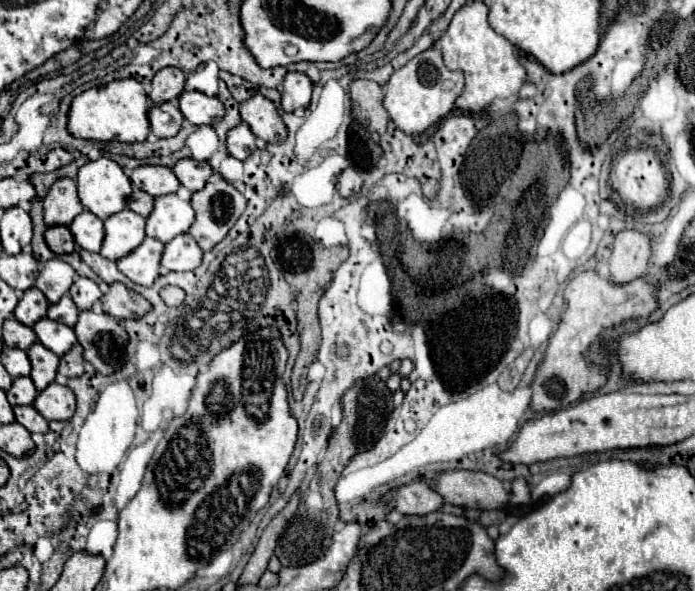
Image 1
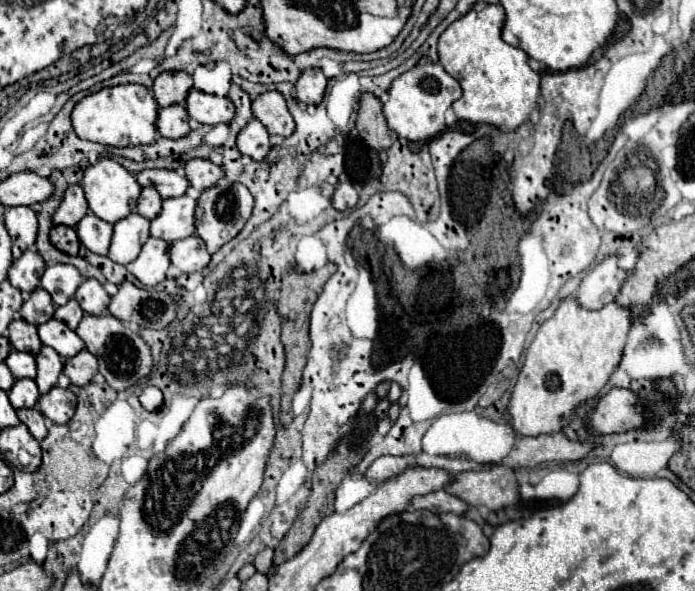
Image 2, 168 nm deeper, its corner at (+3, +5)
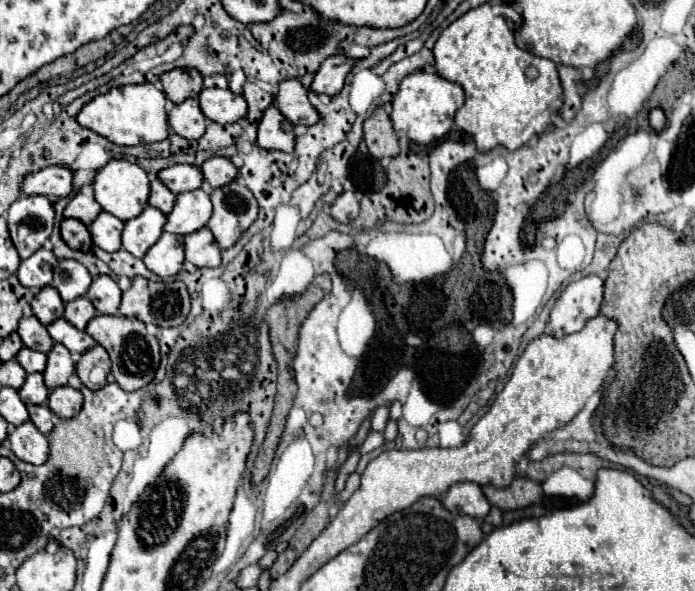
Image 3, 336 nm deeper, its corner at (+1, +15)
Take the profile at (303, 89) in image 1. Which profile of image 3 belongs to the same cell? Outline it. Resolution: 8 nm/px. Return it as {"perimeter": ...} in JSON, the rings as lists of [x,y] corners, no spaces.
{"perimeter":[[[329,56],[313,76],[311,90],[315,94],[329,94],[335,96],[345,82],[347,72],[353,68],[355,60],[347,56]]]}

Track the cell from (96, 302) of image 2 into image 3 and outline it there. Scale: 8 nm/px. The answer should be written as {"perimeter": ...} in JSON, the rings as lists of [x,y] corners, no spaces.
{"perimeter":[[[97,276],[87,290],[87,298],[93,302],[99,314],[115,314],[121,302],[121,290],[117,282],[109,276]]]}

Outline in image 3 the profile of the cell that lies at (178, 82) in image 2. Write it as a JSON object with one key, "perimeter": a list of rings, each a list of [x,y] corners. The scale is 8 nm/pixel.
{"perimeter":[[[175,68],[161,74],[163,92],[173,104],[181,104],[187,98],[197,98],[203,88],[203,76],[191,68]]]}

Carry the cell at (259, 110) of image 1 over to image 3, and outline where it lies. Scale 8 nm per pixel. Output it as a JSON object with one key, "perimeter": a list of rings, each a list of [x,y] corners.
{"perimeter":[[[295,78],[279,82],[279,90],[275,94],[273,104],[279,108],[283,118],[289,120],[291,124],[311,126],[319,120],[317,110],[311,106],[307,98],[307,90]]]}

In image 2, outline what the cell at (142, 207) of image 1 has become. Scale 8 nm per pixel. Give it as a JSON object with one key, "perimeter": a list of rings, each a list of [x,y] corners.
{"perimeter":[[[143,188],[141,196],[139,196],[137,210],[147,220],[153,220],[159,214],[159,210],[161,210],[161,196],[159,196],[159,192],[155,188]]]}

